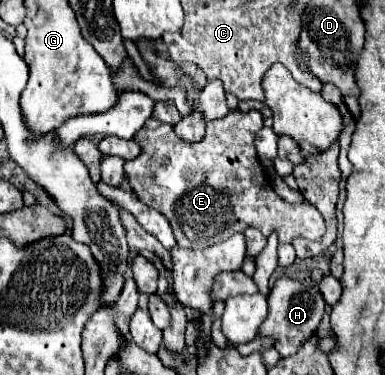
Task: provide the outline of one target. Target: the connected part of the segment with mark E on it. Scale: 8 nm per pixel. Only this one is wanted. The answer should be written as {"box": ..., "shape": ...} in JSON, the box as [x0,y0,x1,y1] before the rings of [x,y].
{"box":[125,110,325,248],"shape":[[[231,110],[225,118],[209,122],[207,134],[197,144],[183,142],[175,132],[173,126],[163,124],[155,118],[149,118],[145,126],[135,134],[135,142],[141,146],[141,154],[125,164],[127,178],[139,196],[141,202],[147,206],[159,210],[171,224],[173,236],[177,240],[177,246],[181,248],[207,248],[217,242],[227,240],[235,232],[243,232],[247,226],[253,226],[261,230],[261,234],[267,238],[271,232],[277,232],[279,242],[291,242],[293,238],[307,238],[307,240],[321,240],[325,234],[325,222],[311,204],[287,204],[281,200],[273,188],[269,178],[265,176],[265,168],[257,160],[257,152],[253,146],[255,132],[263,128],[263,116],[257,110],[241,112]]]}

